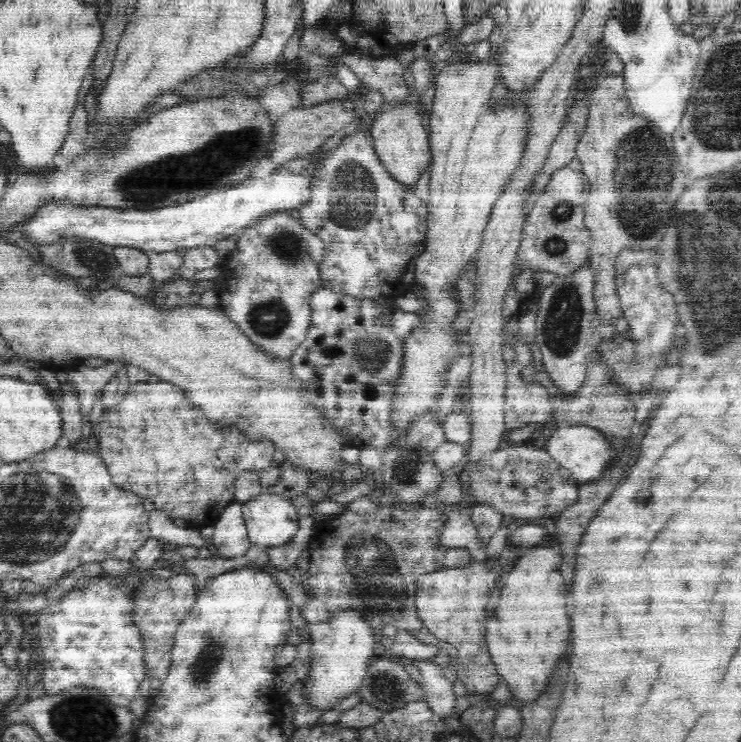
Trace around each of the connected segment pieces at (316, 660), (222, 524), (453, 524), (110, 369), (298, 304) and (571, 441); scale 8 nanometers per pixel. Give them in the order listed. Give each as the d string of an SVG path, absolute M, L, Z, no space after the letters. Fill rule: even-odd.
M355 609L338 611L327 622L307 623L305 628L312 640L309 673L302 680L307 689L305 698L310 706L322 712L330 712L346 696L357 692L368 665L375 658L374 644L380 634L372 629L367 619Z
M234 501L228 505L213 525L212 543L222 558L241 558L250 550L252 542L244 524L242 503Z
M463 503L441 508L441 510L446 515L446 522L440 534L440 547L465 548L472 560L478 563L488 560L486 544L482 542L472 522L469 506Z
M110 361L100 368L90 368L84 364L68 372L65 384L69 384L75 390L84 417L90 416L95 400L101 396L106 384L121 366L120 362Z
M287 210L270 213L256 227L244 228L236 236L235 251L222 261L230 286L219 292L218 308L270 358L290 361L311 325L310 297L321 288L319 264L324 254L324 243L311 230L292 219Z
M585 425L562 426L546 442L544 449L560 466L571 472L578 484L594 482L615 460L616 450L608 437L596 429Z

